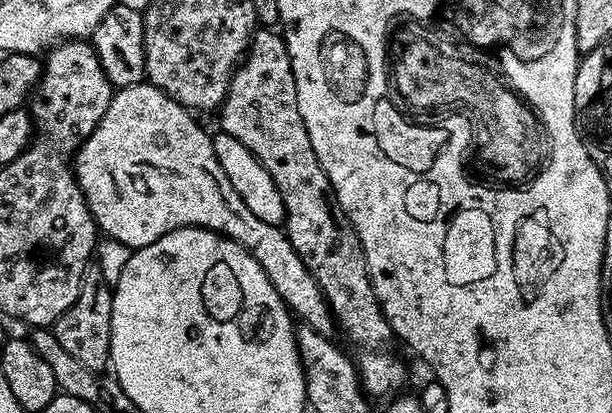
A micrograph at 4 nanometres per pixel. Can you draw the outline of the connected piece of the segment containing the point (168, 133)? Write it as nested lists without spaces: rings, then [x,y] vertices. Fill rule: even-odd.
[[[147,83],[125,85],[113,92],[106,115],[102,115],[88,140],[81,143],[74,158],[76,182],[84,192],[97,230],[104,237],[126,243],[133,251],[154,243],[175,229],[211,229],[213,233],[229,237],[259,263],[262,271],[266,271],[280,298],[303,324],[332,337],[338,326],[322,287],[318,287],[314,275],[310,275],[306,263],[302,263],[298,251],[294,251],[287,232],[281,226],[262,223],[262,219],[258,219],[258,215],[254,215],[246,203],[242,203],[238,191],[230,187],[230,179],[226,179],[226,171],[222,171],[218,155],[214,155],[209,130],[204,130],[192,117],[195,116],[185,105],[179,105],[170,95]]]

